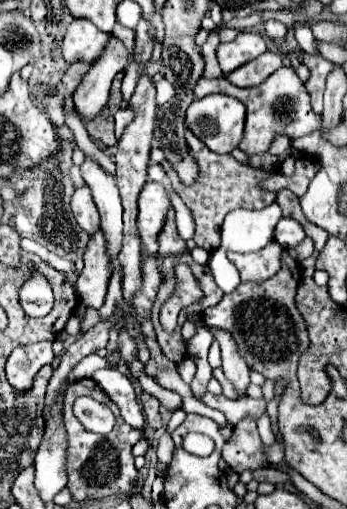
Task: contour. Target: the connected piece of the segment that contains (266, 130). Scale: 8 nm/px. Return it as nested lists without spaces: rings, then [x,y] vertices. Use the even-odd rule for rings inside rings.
[[[283,65],[281,69],[271,73],[261,85],[251,87],[251,89],[241,89],[241,87],[231,85],[225,75],[219,79],[203,79],[201,77],[199,83],[195,85],[197,99],[203,99],[205,95],[211,95],[211,93],[231,95],[247,107],[245,135],[243,135],[243,141],[239,143],[239,149],[247,155],[265,153],[275,135],[283,133],[283,135],[289,135],[291,139],[297,139],[297,137],[303,137],[303,135],[309,135],[313,131],[323,129],[323,119],[311,111],[309,93],[307,93],[305,85],[301,83],[301,79],[293,71],[293,67],[287,67],[287,65]]]

